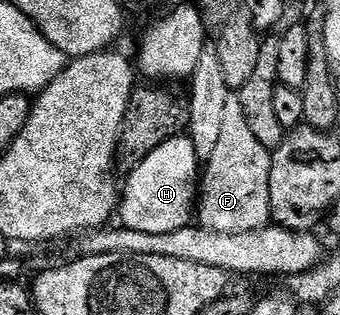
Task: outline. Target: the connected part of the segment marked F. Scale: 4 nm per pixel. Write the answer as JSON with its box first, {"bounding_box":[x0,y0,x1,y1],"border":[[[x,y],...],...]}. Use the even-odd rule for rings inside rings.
{"bounding_box":[199,94,273,234],"border":[[[236,94],[227,98],[227,106],[224,107],[223,122],[221,123],[220,137],[215,150],[209,160],[204,161],[203,175],[199,180],[199,216],[201,212],[200,227],[210,228],[219,234],[243,234],[254,232],[266,227],[271,220],[271,166],[273,157],[270,149],[255,138],[251,126],[247,126],[247,118],[243,115],[243,106]]]}

